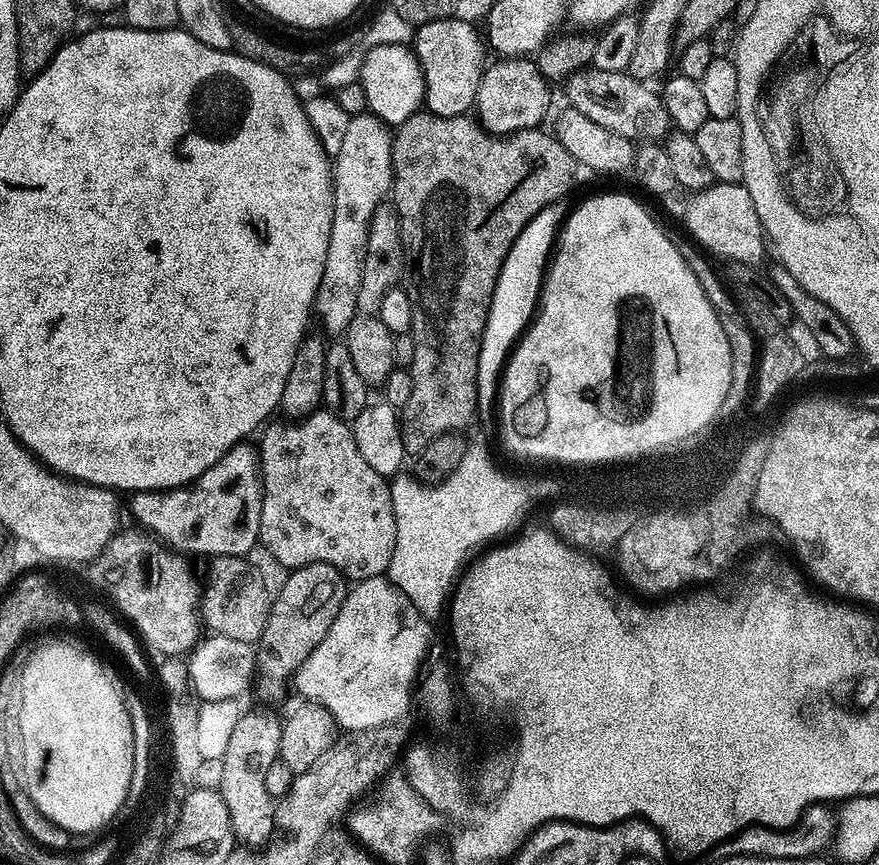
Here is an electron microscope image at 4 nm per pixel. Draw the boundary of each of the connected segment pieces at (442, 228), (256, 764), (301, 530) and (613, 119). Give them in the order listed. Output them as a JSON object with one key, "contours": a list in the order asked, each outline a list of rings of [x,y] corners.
{"contours":[[[[417,114],[399,125],[394,132],[392,143],[392,189],[390,200],[394,205],[396,217],[400,219],[400,237],[404,243],[406,253],[406,291],[412,303],[412,331],[414,338],[414,362],[410,369],[412,373],[412,389],[410,402],[406,402],[402,409],[400,433],[404,443],[405,453],[423,453],[424,448],[438,434],[451,430],[464,430],[468,423],[473,422],[477,415],[476,399],[478,398],[478,358],[482,349],[483,331],[486,328],[487,316],[490,314],[491,299],[494,298],[495,287],[502,272],[503,263],[506,262],[510,248],[514,246],[518,236],[525,229],[535,215],[544,207],[550,206],[556,200],[563,200],[568,196],[572,183],[576,180],[578,161],[556,141],[555,135],[544,133],[540,128],[523,128],[517,132],[497,134],[489,131],[480,123],[479,119],[471,115],[459,116],[434,116],[431,114]]],[[[248,716],[229,731],[224,764],[224,793],[226,810],[232,823],[232,834],[237,841],[252,848],[263,849],[273,839],[277,831],[274,798],[266,788],[266,772],[280,754],[279,723],[274,724],[264,716]]],[[[321,410],[307,417],[305,422],[300,422],[297,428],[287,428],[284,424],[267,425],[268,437],[264,440],[262,446],[262,469],[264,497],[262,498],[261,526],[259,539],[262,544],[272,551],[272,556],[280,564],[285,564],[285,569],[291,570],[300,568],[303,564],[313,564],[322,562],[334,566],[340,572],[341,576],[349,581],[365,580],[375,576],[384,576],[390,566],[390,558],[394,554],[396,545],[396,519],[394,518],[394,506],[392,505],[392,490],[389,481],[362,454],[358,454],[358,446],[354,442],[354,434],[351,427],[345,421],[339,420],[337,416],[332,415],[327,410]]],[[[586,66],[575,73],[570,74],[567,79],[568,98],[572,105],[576,106],[575,111],[581,115],[590,118],[591,121],[597,122],[603,128],[610,129],[622,137],[634,140],[646,128],[646,118],[652,115],[656,108],[659,109],[660,102],[653,92],[643,81],[634,79],[627,71],[604,71],[598,70],[595,66]]]]}

